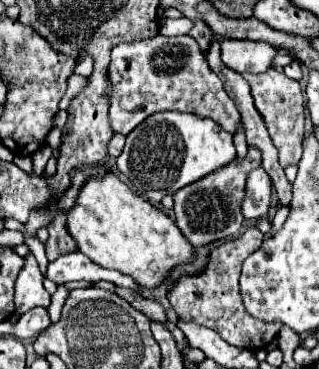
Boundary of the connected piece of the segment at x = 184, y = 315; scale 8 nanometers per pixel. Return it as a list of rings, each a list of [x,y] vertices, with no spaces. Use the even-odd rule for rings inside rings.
[[[250,225],[240,237],[214,247],[208,255],[208,263],[204,267],[202,273],[198,275],[186,275],[180,277],[168,291],[168,301],[172,303],[178,319],[188,321],[188,323],[198,323],[202,327],[208,327],[212,331],[218,331],[218,335],[222,335],[222,339],[234,347],[242,347],[242,349],[264,349],[268,347],[278,331],[282,329],[282,323],[264,323],[258,321],[250,315],[246,315],[246,309],[242,305],[242,297],[240,297],[240,289],[238,289],[238,277],[240,277],[240,267],[242,261],[254,253],[264,241],[262,231],[258,231],[258,227]]]

